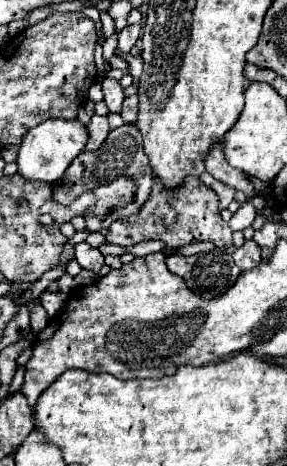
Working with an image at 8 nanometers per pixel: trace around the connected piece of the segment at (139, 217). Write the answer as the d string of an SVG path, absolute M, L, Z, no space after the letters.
M196 176L184 178L184 182L174 190L166 190L166 186L158 178L154 178L152 194L144 202L142 210L136 216L120 218L118 222L110 224L104 236L108 242L120 244L124 248L130 248L142 240L160 240L170 248L180 248L190 242L204 242L204 240L212 242L218 248L232 246L232 230L228 222L220 218L216 192L204 186Z

